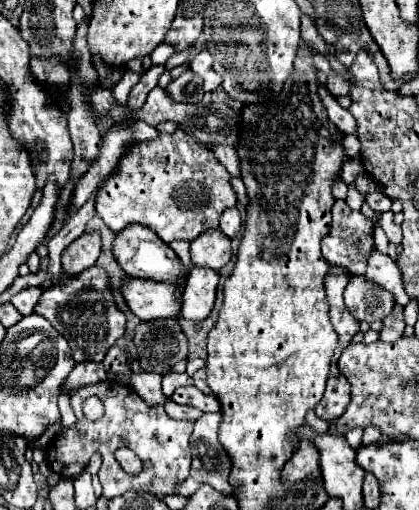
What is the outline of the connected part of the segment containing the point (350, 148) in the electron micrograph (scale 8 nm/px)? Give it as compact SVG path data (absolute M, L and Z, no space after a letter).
M345 134L342 143L343 143L345 155L347 157L352 159L360 157L361 145L358 138L355 135Z

